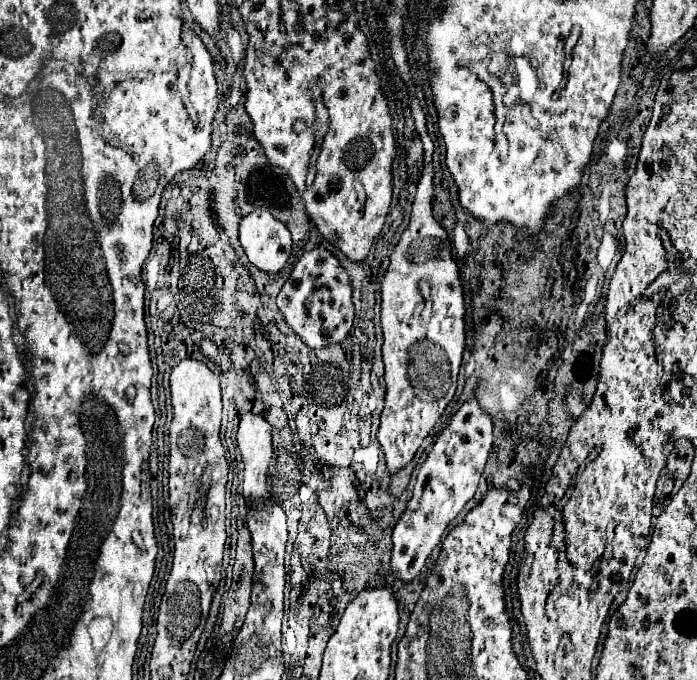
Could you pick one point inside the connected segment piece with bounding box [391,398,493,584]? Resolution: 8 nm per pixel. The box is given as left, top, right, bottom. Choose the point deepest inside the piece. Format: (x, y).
(448, 480)

